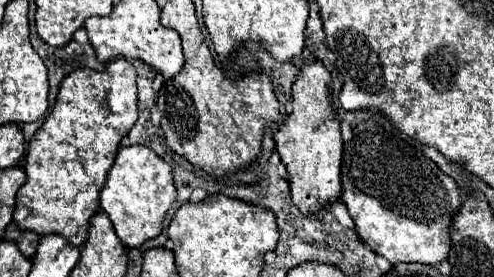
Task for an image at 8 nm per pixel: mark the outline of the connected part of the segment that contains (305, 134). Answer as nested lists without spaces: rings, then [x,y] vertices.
[[[320,61],[306,63],[298,73],[292,87],[292,107],[284,125],[274,133],[274,141],[276,151],[290,173],[292,203],[304,217],[314,217],[318,211],[328,209],[330,203],[342,199],[340,163],[344,149],[340,121],[330,103],[330,73]]]

